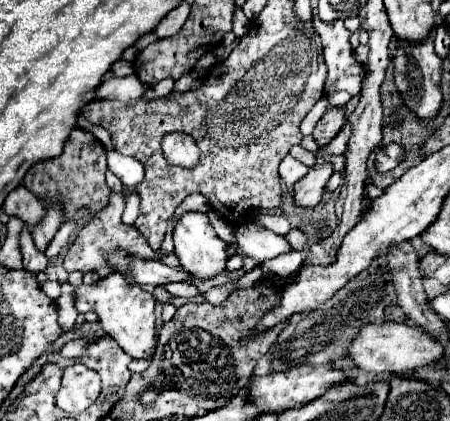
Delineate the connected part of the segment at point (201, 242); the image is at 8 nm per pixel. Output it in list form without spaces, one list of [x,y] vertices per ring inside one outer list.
[[[188,211],[176,219],[176,223],[174,223],[174,247],[176,247],[176,255],[182,263],[182,267],[198,279],[216,277],[218,273],[222,273],[226,269],[226,261],[228,261],[226,243],[216,235],[214,227],[208,221],[208,215],[204,215],[204,213]]]

